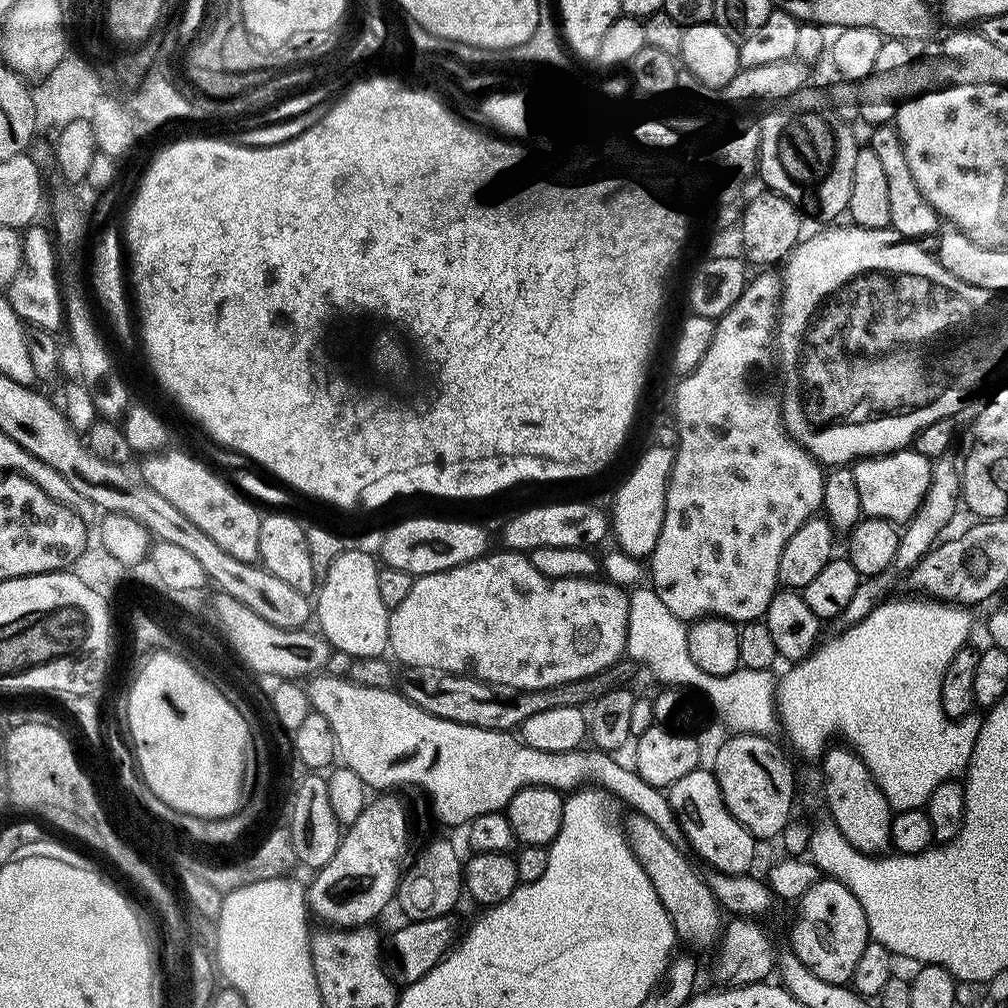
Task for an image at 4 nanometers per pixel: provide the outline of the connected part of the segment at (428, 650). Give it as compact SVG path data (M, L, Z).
M511 550L489 551L476 560L442 570L438 574L415 577L410 586L410 595L388 614L388 647L391 655L396 655L404 666L432 668L436 672L452 673L458 676L475 677L485 684L512 688L519 692L542 691L544 688L558 686L560 683L596 678L625 655L628 647L628 592L623 587L600 578L586 576L567 576L553 580L544 576L532 565L531 559L523 552Z

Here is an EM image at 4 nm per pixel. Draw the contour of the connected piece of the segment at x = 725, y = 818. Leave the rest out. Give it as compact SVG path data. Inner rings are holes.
M701 766L686 774L686 778L678 778L666 789L670 806L676 811L676 819L680 821L680 829L688 839L688 848L696 851L709 865L709 869L725 872L731 876L743 876L756 860L758 841L755 836L730 814L726 802L722 798L722 790L716 781L715 772Z

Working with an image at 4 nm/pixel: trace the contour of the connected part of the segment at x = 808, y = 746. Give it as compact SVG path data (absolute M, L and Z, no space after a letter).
M910 598L914 600L890 600L885 599L877 604L873 612L862 622L858 622L852 628L843 629L833 638L829 644L821 643L811 655L803 660L793 663L792 668L783 677L779 677L776 685L776 711L780 717L780 726L783 735L788 735L788 740L805 756L812 760L823 757L829 747L831 736L841 736L843 743L851 748L857 756L862 758L864 765L870 770L870 774L876 779L876 785L882 790L882 794L888 799L888 805L896 812L905 812L911 808L923 809L927 805L930 794L942 786L942 782L963 777L968 770L968 763L974 754L974 742L978 742L978 730L984 721L983 715L969 714L960 720L952 720L942 710L942 674L946 674L946 666L950 666L950 658L958 654L968 643L968 635L972 632L972 612L967 607L957 606L955 603L943 603L931 598Z

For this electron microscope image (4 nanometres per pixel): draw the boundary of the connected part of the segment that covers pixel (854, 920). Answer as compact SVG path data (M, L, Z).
M821 878L808 886L798 907L796 921L792 924L791 951L818 978L828 984L847 985L854 974L854 965L870 939L866 914L858 898L854 898L842 880Z

